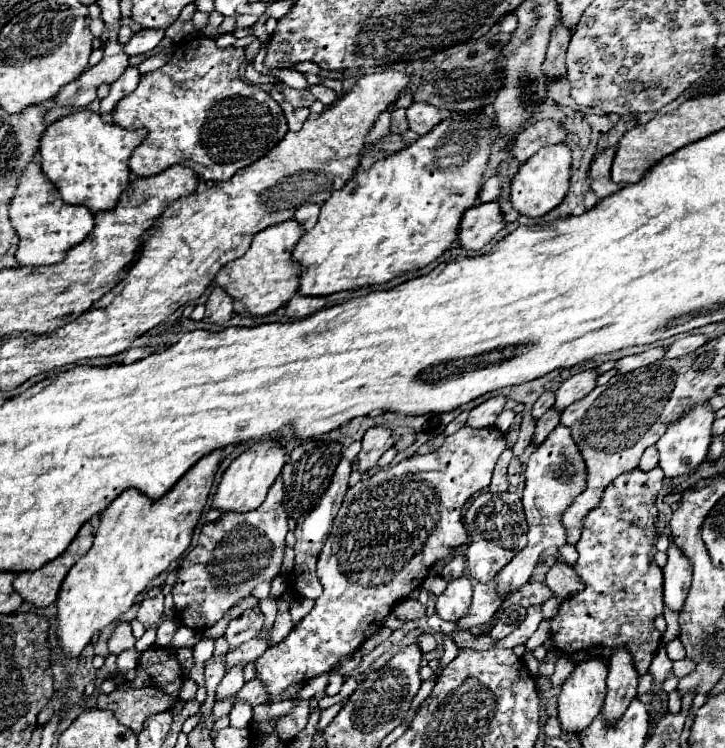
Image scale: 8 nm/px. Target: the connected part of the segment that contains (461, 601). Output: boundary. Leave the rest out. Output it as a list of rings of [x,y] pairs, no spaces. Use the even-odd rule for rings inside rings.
[[[465,576],[449,582],[447,590],[437,598],[437,610],[435,610],[437,616],[441,620],[457,622],[459,618],[469,614],[471,596],[473,596],[473,586]]]

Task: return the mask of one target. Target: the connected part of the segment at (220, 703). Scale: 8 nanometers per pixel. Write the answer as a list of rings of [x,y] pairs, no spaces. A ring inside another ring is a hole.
[[[235,696],[225,698],[225,700],[215,700],[215,706],[213,706],[213,716],[215,716],[215,718],[227,716],[227,714],[229,714],[229,710],[233,708],[233,702],[235,702]]]

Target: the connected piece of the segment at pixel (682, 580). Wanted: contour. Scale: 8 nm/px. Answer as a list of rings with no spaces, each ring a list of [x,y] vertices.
[[[675,542],[669,544],[665,554],[667,554],[667,564],[663,568],[665,604],[673,610],[681,610],[681,606],[687,598],[691,580],[693,580],[693,566]]]

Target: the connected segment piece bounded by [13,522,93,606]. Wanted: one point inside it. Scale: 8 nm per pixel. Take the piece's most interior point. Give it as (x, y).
(40, 587)

